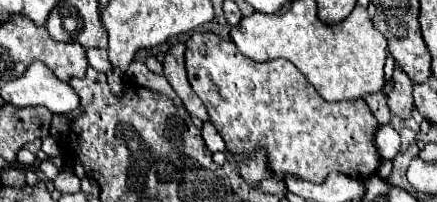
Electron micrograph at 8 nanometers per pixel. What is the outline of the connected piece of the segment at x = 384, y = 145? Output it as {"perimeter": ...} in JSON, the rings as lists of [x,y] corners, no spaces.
{"perimeter":[[[381,125],[381,129],[377,129],[377,149],[381,149],[383,159],[393,159],[399,153],[399,145],[399,133],[391,125]]]}

